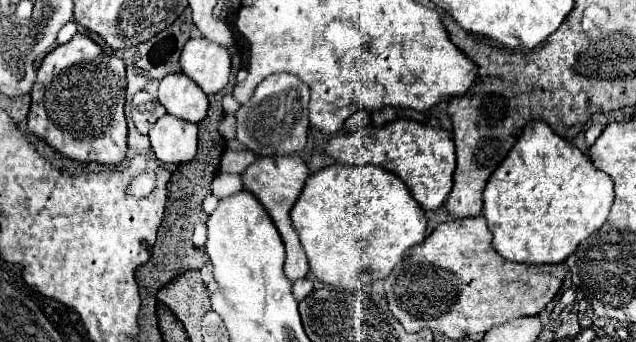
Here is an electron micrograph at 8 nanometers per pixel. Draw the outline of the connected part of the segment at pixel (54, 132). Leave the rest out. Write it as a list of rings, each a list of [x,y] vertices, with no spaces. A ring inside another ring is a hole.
[[[77,33],[69,43],[55,47],[41,61],[41,65],[37,69],[37,81],[35,81],[33,91],[31,91],[31,111],[29,111],[29,117],[27,117],[27,131],[39,135],[53,149],[61,151],[63,155],[67,155],[67,157],[71,157],[71,159],[75,159],[79,163],[97,161],[97,163],[107,163],[107,165],[119,165],[125,159],[125,153],[127,153],[127,123],[125,123],[125,115],[123,115],[123,105],[125,105],[125,63],[119,57],[111,55],[111,53],[103,53],[103,49],[95,41],[91,41],[87,35]]]

